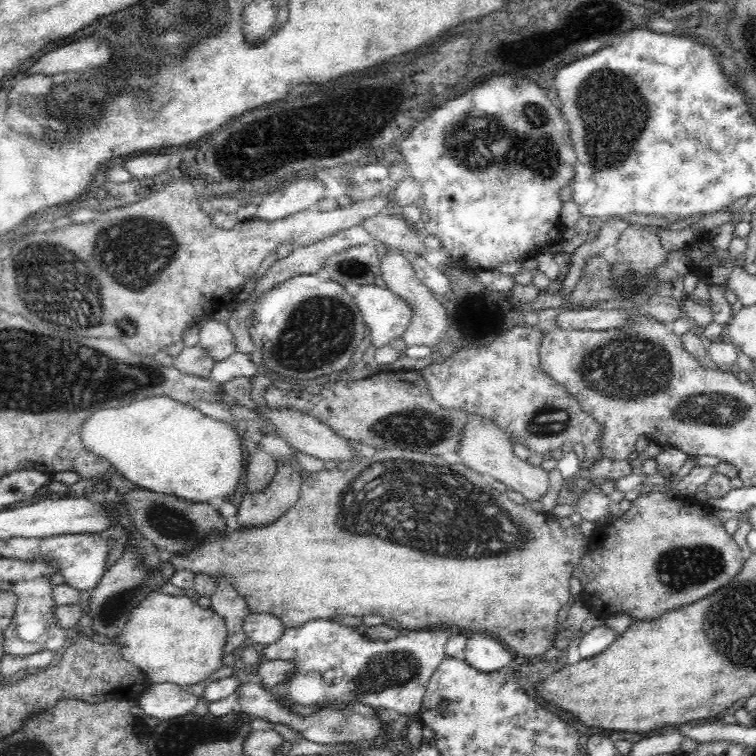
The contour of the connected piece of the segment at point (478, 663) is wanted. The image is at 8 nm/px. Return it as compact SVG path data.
M486 633L472 634L464 647L465 662L486 674L508 666L510 653L495 636Z

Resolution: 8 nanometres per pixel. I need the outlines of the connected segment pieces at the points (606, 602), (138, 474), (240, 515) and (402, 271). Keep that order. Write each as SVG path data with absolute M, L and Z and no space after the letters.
M662 489L642 492L630 502L630 508L611 525L598 524L588 538L586 554L573 571L582 583L582 595L588 608L604 620L614 614L627 613L636 621L654 620L664 612L681 608L710 596L728 584L743 570L746 555L726 533L714 509L692 498L668 498Z
M168 396L100 410L84 422L80 438L88 451L108 460L135 486L194 503L207 503L216 496L228 500L245 470L241 432Z
M292 455L284 458L279 456L275 460L276 465L278 465L277 473L269 484L266 485L266 488L263 491L249 491L249 493L242 496L236 518L233 520L233 524L237 525L238 528L252 529L273 524L276 520L280 519L280 516L282 516L288 508L296 504L303 480L303 477L300 475L302 467Z
M387 247L385 254L379 256L381 262L381 276L385 280L387 287L396 295L405 298L413 308L410 328L403 332L403 340L406 346L428 346L441 344L446 330L448 330L448 321L443 302L438 302L434 294L420 282L420 279L414 273L412 263L408 256L400 253L398 249Z

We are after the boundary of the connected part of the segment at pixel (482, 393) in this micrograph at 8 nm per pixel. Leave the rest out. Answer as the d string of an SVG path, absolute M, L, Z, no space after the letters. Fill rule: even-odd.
M518 326L504 331L492 343L483 346L468 345L458 348L458 351L450 356L444 356L438 364L432 364L420 370L422 377L428 383L428 389L436 403L446 409L464 409L468 418L482 415L494 421L502 432L508 435L511 444L515 441L524 444L531 454L546 454L554 452L566 444L579 446L580 455L590 462L599 461L602 458L602 449L598 436L602 436L602 425L582 410L579 402L568 392L564 385L558 384L548 376L541 367L540 343L544 334L537 327Z

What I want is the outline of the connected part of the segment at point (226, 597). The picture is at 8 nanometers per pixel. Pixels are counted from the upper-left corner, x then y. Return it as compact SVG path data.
M226 577L217 579L216 592L211 599L211 609L226 623L226 642L222 648L222 656L232 654L236 648L247 644L244 620L252 612L250 612L247 601L234 586L226 581Z

